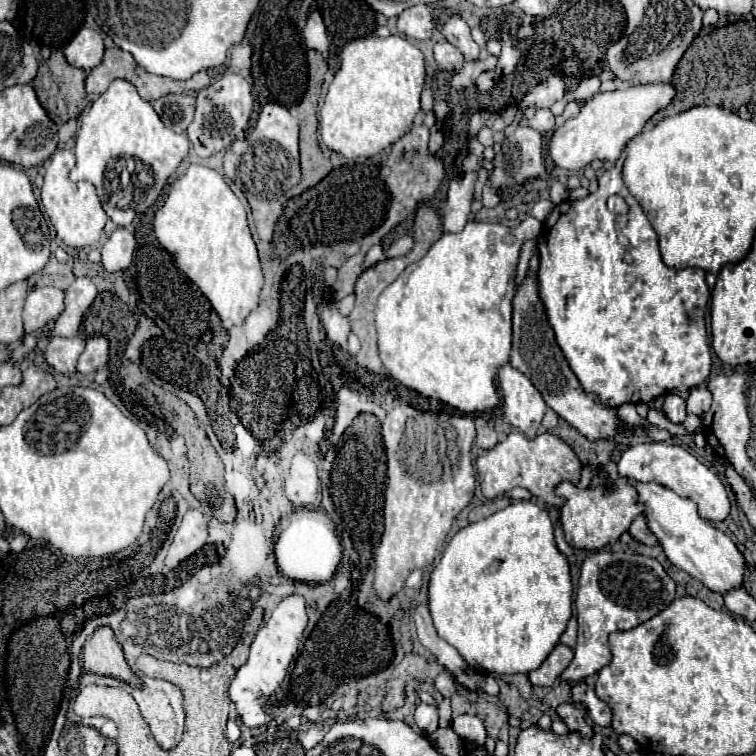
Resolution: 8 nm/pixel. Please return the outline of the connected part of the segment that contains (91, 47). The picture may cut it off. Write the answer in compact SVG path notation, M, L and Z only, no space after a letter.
M80 29L78 35L66 45L64 55L70 65L90 71L94 69L104 55L104 41L102 35L94 29Z

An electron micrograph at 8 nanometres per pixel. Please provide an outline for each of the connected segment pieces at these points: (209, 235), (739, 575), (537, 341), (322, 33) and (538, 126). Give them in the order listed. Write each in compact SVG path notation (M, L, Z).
M190 165L188 171L170 185L170 193L154 217L154 233L158 243L172 253L178 269L208 297L222 323L242 325L246 315L258 307L258 297L264 283L258 251L246 223L244 205L220 173L204 165Z
M634 483L638 489L638 499L644 505L644 515L650 531L658 537L664 553L678 569L686 571L694 579L702 581L710 591L726 595L732 589L742 587L746 559L734 545L734 541L716 529L712 523L700 519L694 501L676 495L674 491L658 483Z
M528 271L524 281L518 285L514 301L512 301L512 309L514 309L512 311L514 339L512 339L510 365L514 369L522 371L534 383L534 387L542 393L542 397L550 409L554 409L562 419L566 419L572 427L576 427L590 441L614 437L618 433L620 425L624 425L624 423L616 415L616 409L608 409L602 403L594 403L594 399L584 393L576 375L570 371L564 355L560 353L560 349L556 345L554 331L548 323L548 315L546 315L546 309L540 299L540 291L538 291L536 273Z
M318 11L308 15L308 23L302 31L304 43L308 49L316 49L320 53L328 53L328 37L326 37L326 27L322 21L322 15Z
M540 109L536 111L536 115L528 121L528 125L540 133L546 133L546 131L552 131L554 129L554 115L550 109Z

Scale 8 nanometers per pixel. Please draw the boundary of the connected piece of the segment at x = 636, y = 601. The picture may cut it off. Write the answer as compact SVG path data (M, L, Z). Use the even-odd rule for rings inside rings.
M596 551L588 555L580 569L576 591L576 618L578 635L574 659L560 679L578 683L588 675L596 675L610 663L608 635L612 631L632 629L660 611L664 611L676 597L676 583L668 577L656 559L632 551Z

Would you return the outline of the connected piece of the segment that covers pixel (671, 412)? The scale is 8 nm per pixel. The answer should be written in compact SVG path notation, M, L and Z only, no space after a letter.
M666 395L664 413L672 423L684 423L684 419L686 419L686 401L678 395Z

